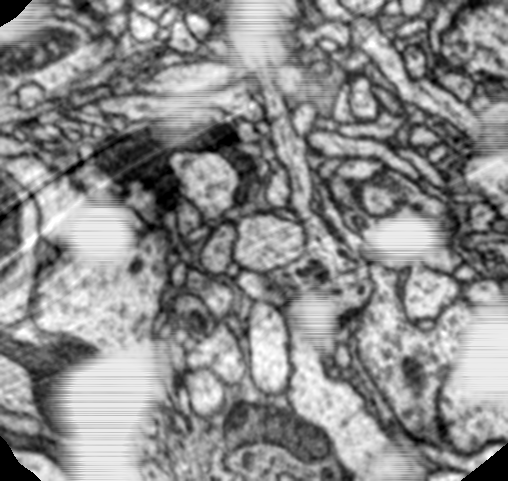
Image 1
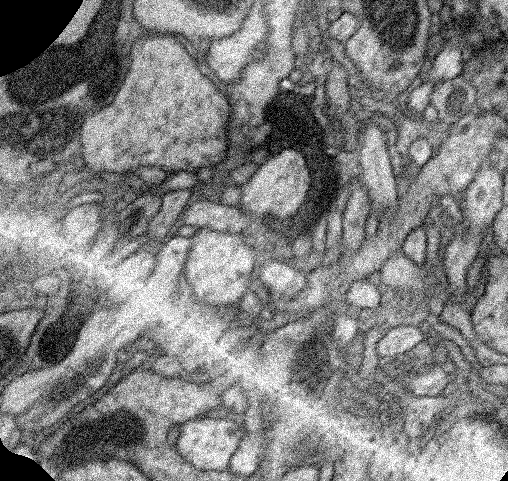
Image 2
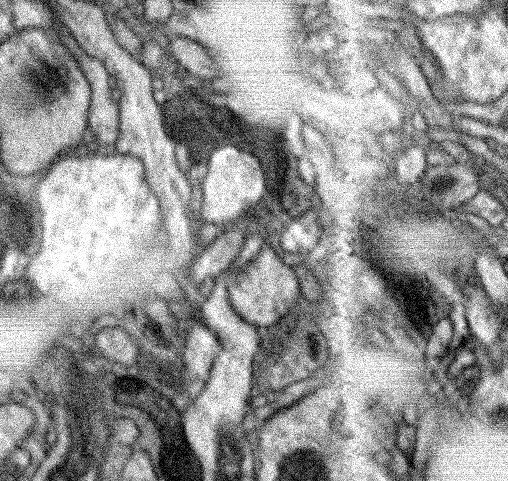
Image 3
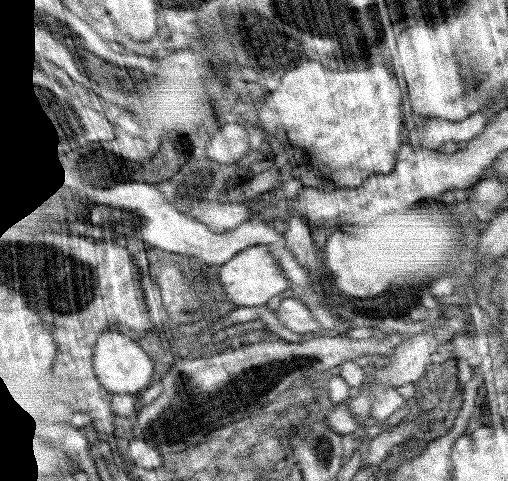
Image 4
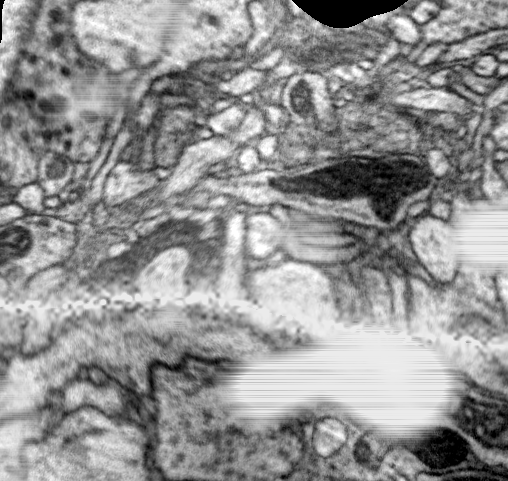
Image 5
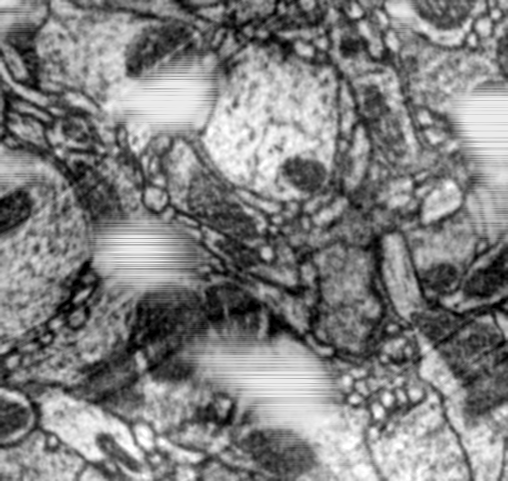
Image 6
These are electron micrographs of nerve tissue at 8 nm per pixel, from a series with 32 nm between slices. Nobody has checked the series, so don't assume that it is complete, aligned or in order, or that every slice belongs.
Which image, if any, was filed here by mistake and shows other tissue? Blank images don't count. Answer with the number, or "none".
6

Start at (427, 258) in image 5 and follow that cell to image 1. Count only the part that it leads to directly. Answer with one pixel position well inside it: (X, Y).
(429, 291)

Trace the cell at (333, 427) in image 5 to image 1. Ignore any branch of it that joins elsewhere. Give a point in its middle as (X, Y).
(205, 394)

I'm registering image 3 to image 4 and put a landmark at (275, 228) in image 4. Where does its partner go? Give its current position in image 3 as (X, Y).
(209, 287)

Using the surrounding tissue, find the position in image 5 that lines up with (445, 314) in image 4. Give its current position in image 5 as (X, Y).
(127, 224)

